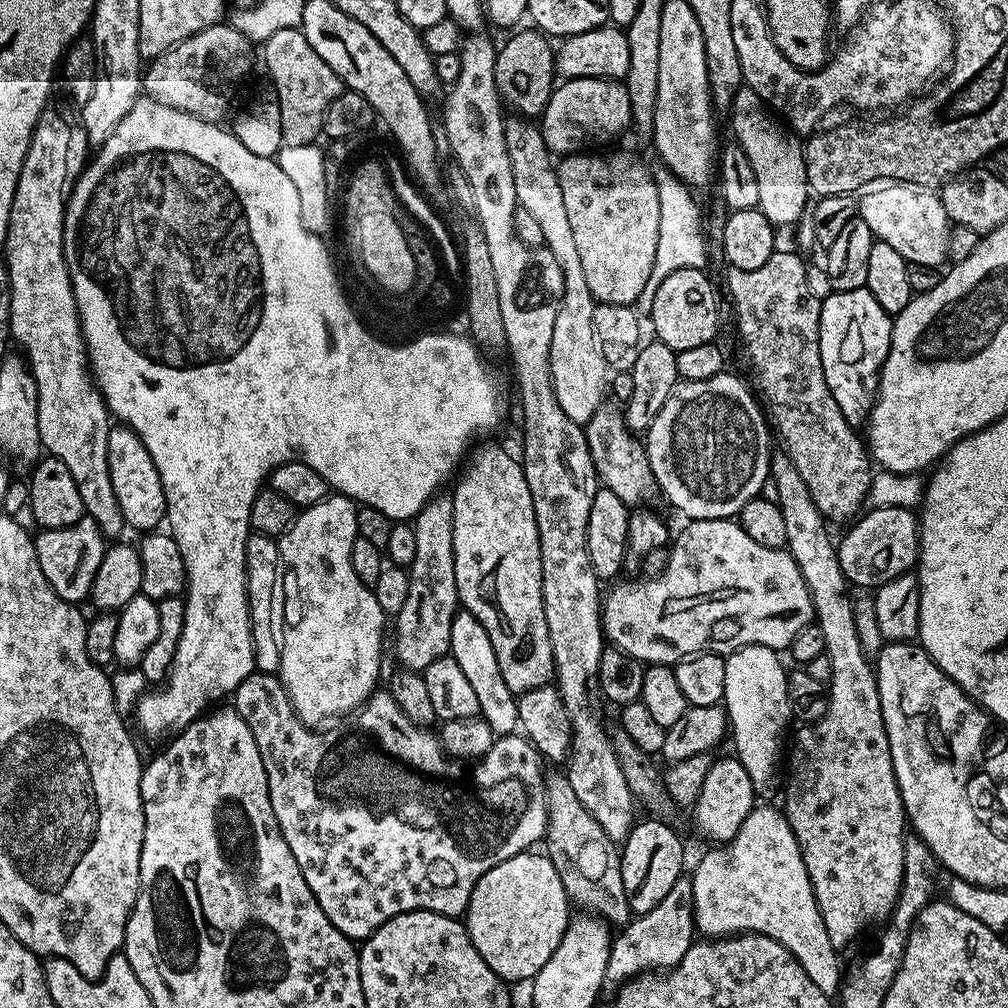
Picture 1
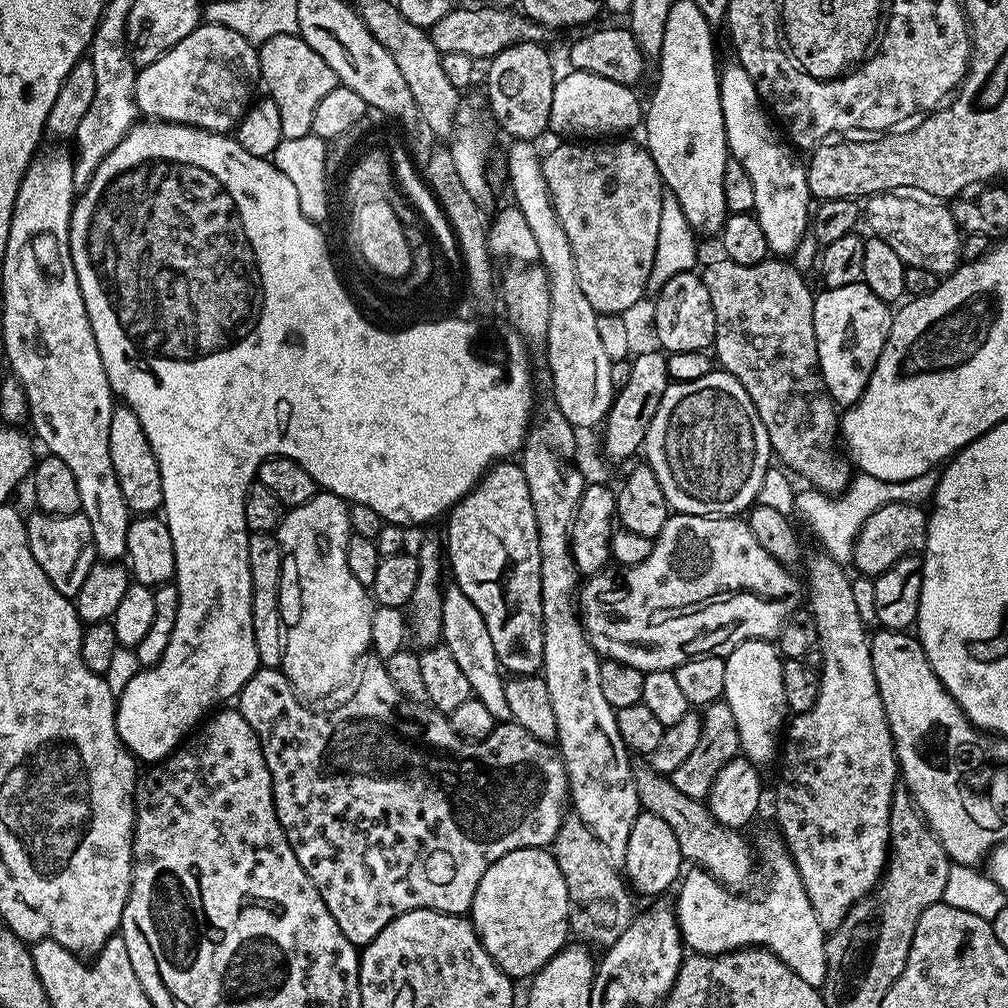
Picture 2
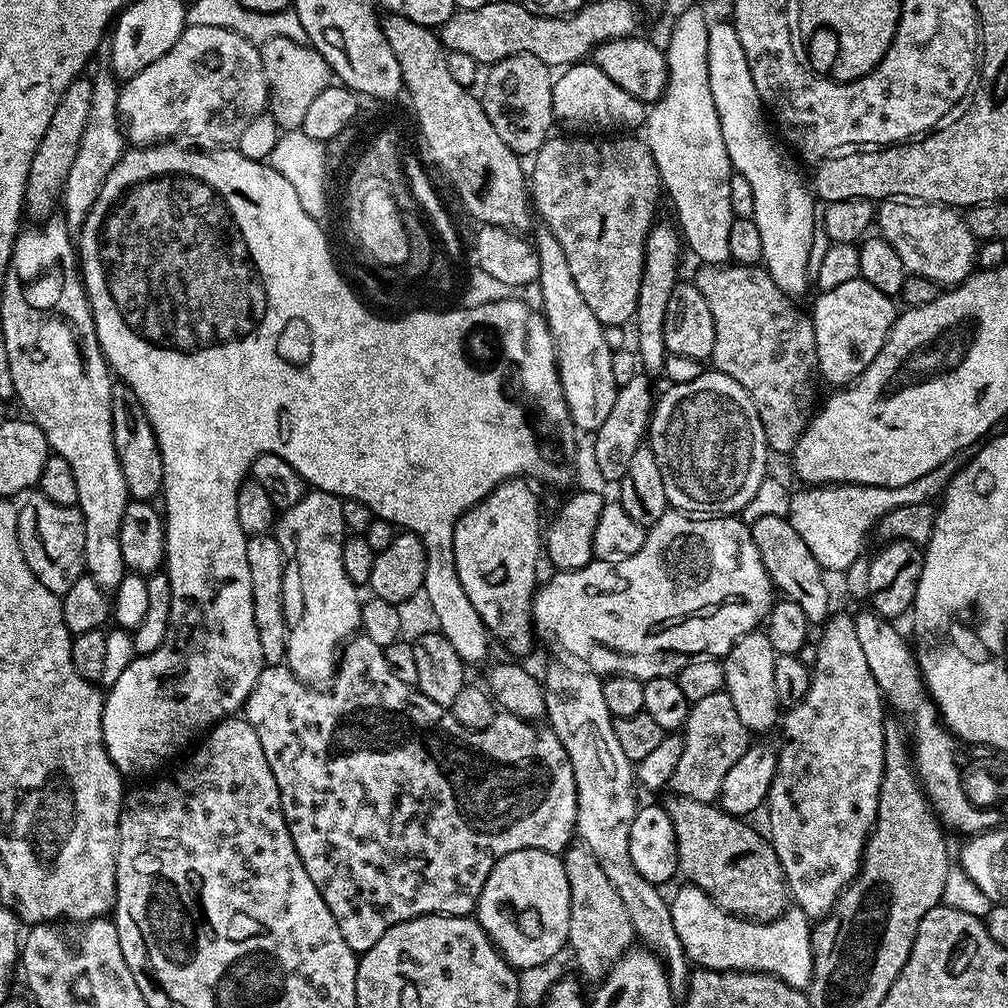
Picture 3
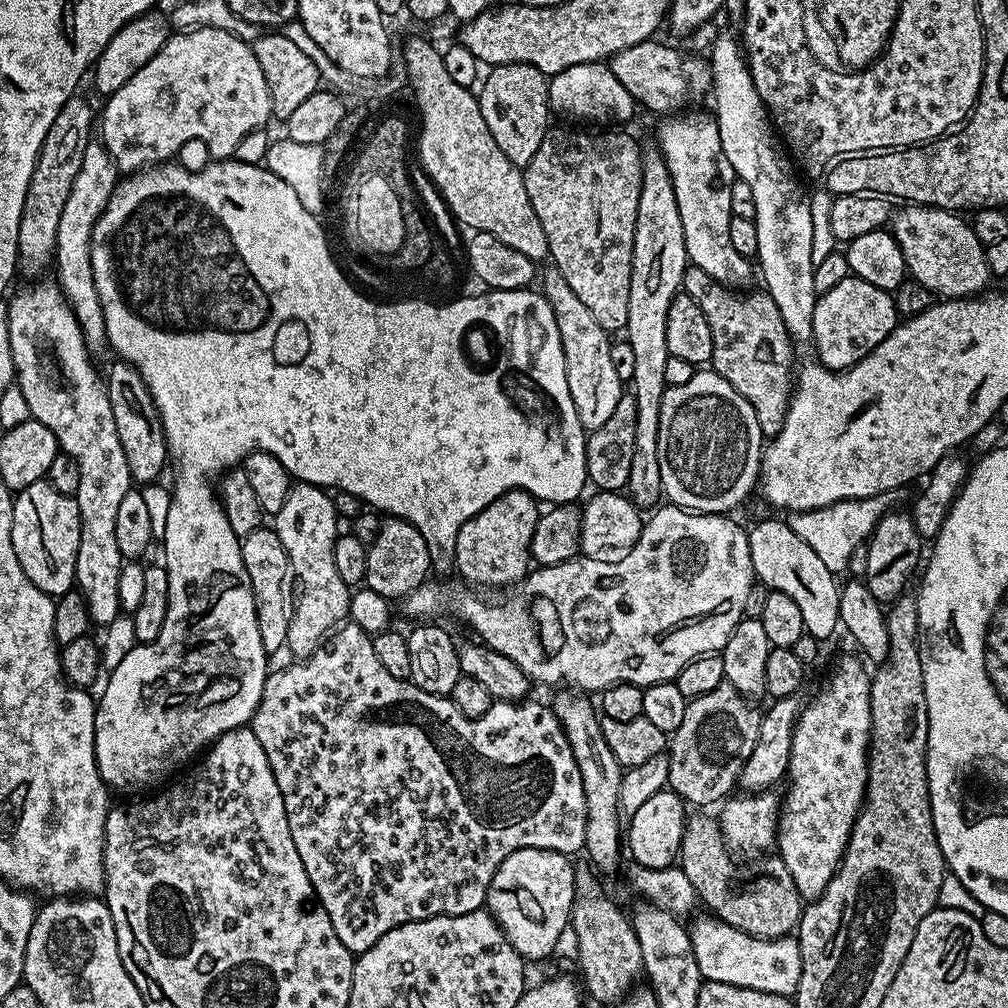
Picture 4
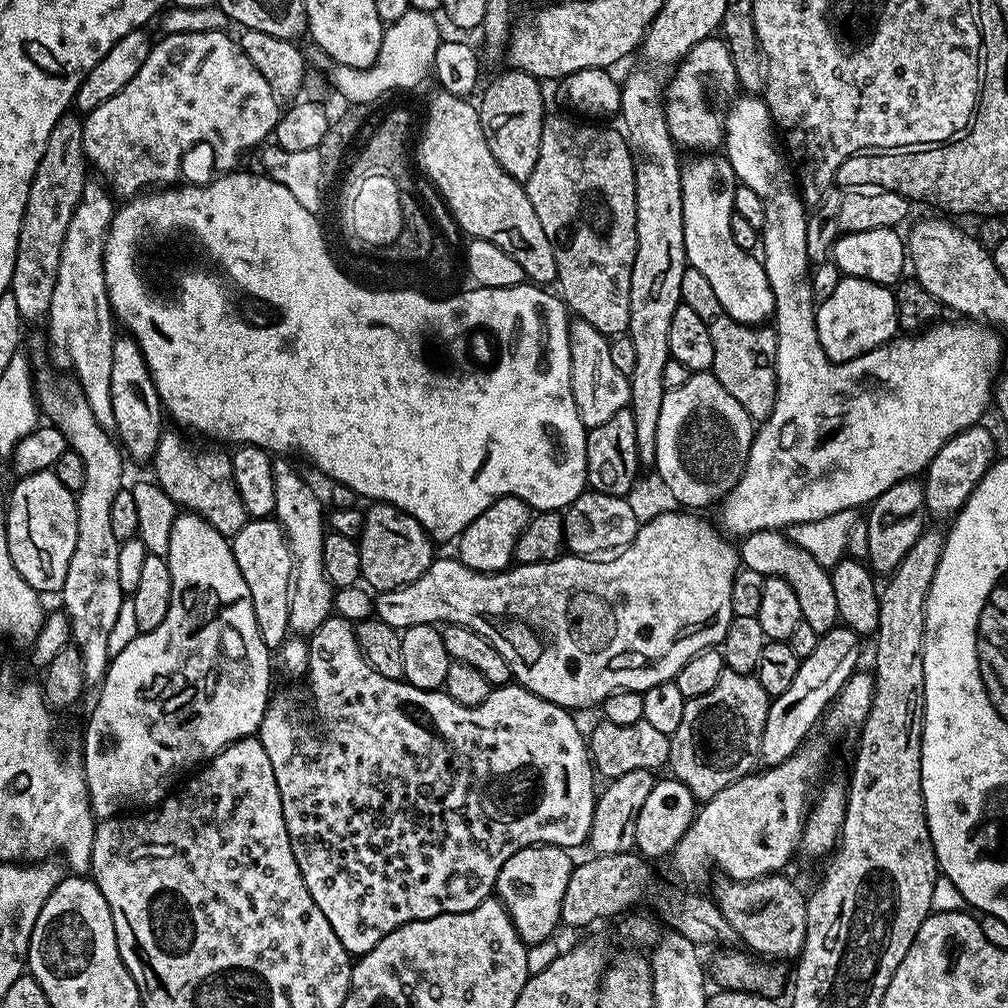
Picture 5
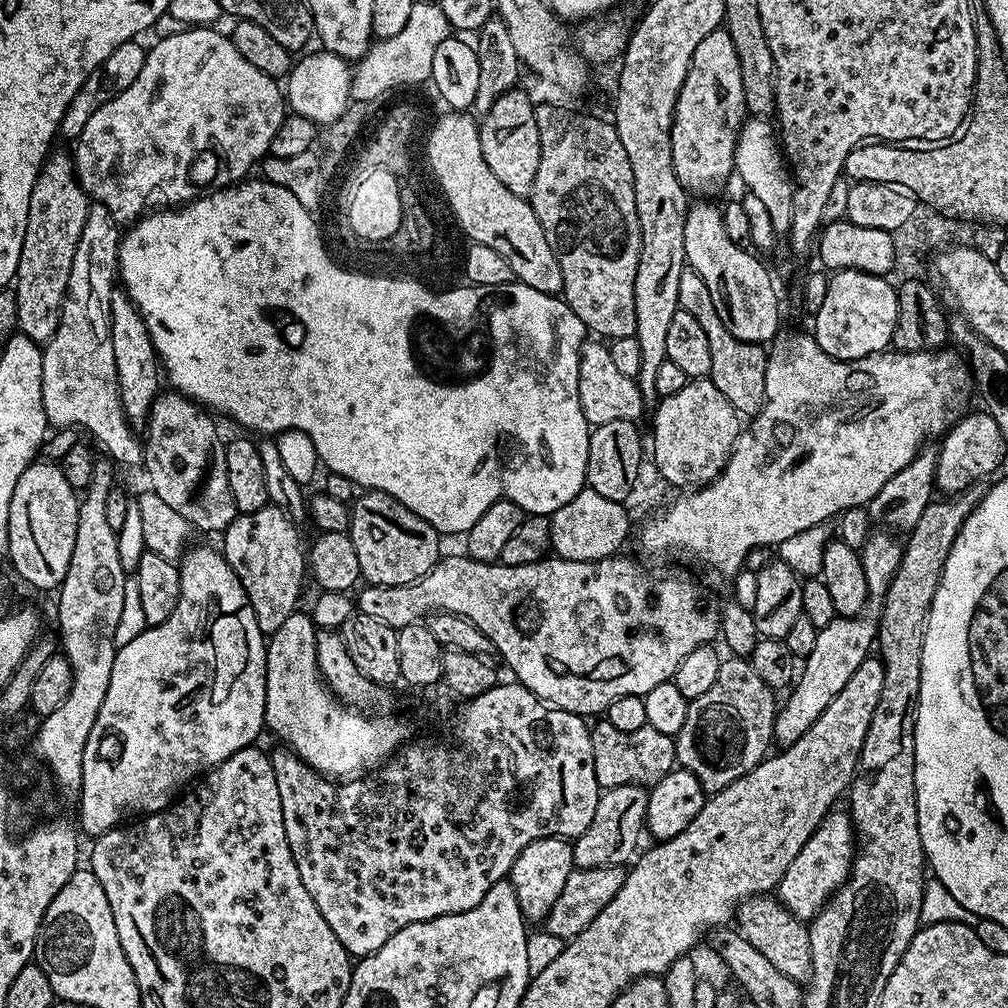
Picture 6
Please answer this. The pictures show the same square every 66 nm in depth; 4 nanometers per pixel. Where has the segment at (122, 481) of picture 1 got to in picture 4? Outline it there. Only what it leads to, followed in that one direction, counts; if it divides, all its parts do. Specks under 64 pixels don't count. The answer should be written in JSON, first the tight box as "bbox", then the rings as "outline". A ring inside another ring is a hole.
{"bbox":[106,359,169,485],"outline":[[[117,359],[116,365],[106,372],[106,387],[110,398],[110,410],[114,410],[114,426],[118,430],[118,442],[122,442],[122,454],[126,454],[126,466],[130,466],[130,474],[137,485],[148,484],[163,474],[169,463],[168,443],[164,437],[164,427],[160,421],[158,410],[154,406],[154,398],[142,382],[142,374],[133,364]]]}

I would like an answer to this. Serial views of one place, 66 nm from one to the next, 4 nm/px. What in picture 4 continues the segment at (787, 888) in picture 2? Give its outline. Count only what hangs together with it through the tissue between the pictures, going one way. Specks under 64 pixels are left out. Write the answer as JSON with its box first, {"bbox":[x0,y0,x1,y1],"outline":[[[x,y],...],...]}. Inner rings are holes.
{"bbox":[690,915,802,997],"outline":[[[703,915],[690,924],[690,933],[694,958],[698,958],[698,970],[704,980],[795,997],[802,978],[802,954],[795,935],[780,936],[777,940],[753,940],[750,934],[731,928],[715,916]]]}

